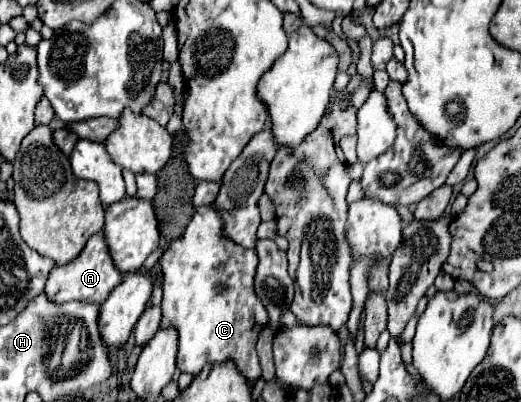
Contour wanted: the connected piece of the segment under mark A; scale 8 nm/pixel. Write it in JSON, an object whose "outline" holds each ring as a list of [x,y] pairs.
{"outline":[[[100,232],[94,234],[88,244],[84,246],[84,250],[80,252],[80,256],[76,260],[72,260],[70,264],[64,266],[56,266],[46,282],[44,294],[48,300],[56,302],[56,304],[64,304],[64,302],[72,302],[72,300],[82,300],[82,302],[90,302],[90,304],[102,304],[110,290],[120,284],[122,274],[116,272],[112,260],[108,260],[108,248],[104,248],[104,240],[100,240]]]}

